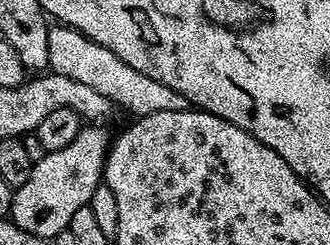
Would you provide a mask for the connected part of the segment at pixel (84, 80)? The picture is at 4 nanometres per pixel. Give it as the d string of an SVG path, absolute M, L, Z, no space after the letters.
M53 24L49 27L49 70L54 74L71 76L71 80L79 80L79 84L95 88L95 92L107 96L107 100L114 102L120 109L122 106L123 109L130 110L137 118L155 112L179 112L190 109L189 101L179 96L175 88L167 88L167 84L143 72L135 72L135 68L131 68L131 64L123 64L123 60L119 60L115 52L103 48L103 44L91 40L70 26Z

